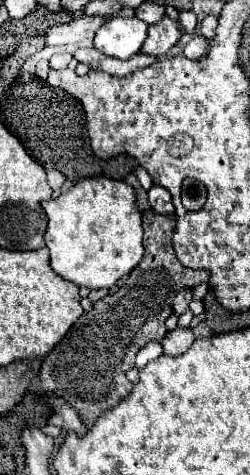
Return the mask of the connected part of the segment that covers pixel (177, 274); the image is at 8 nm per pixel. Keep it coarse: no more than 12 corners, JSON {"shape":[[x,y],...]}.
{"shape":[[144,211],[142,263],[80,315],[40,369],[86,427],[132,391],[176,293],[210,279]]}

